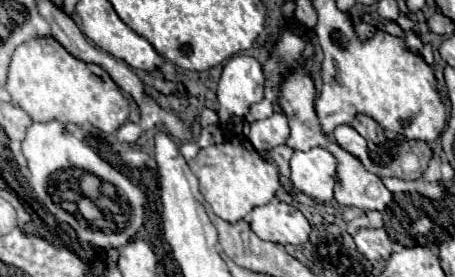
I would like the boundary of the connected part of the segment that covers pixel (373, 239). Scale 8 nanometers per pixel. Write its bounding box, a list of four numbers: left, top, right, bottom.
[354,227,394,259]

